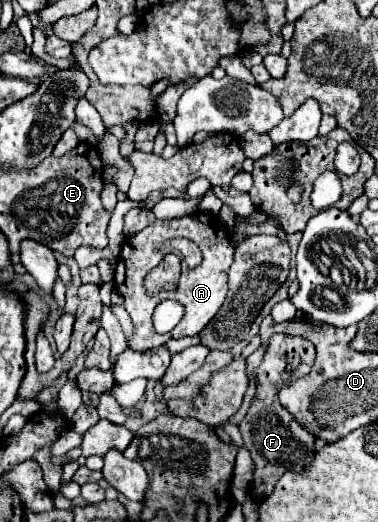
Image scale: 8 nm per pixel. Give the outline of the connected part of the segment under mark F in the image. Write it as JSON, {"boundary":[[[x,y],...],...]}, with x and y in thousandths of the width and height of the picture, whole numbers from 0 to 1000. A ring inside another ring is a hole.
{"boundary":[[[725,640],[709,651],[704,678],[677,709],[677,755],[667,762],[656,793],[630,812],[646,843],[646,858],[667,870],[667,881],[677,889],[677,912],[656,935],[661,950],[672,950],[677,958],[704,954],[704,946],[725,939],[725,923],[757,900],[794,900],[794,893],[804,893],[810,885],[820,885],[820,877],[831,877],[836,839],[820,828],[810,828],[799,816],[788,816],[788,808],[778,808],[778,801],[735,774],[735,759],[730,759],[746,739],[762,739],[767,732],[810,716],[831,701],[831,686],[836,686],[831,663],[810,648]]]}

